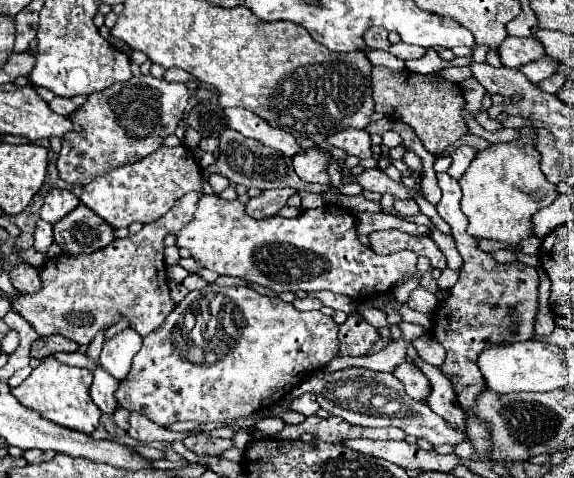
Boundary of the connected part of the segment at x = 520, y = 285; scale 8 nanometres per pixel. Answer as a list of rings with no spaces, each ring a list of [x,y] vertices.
[[[450,183],[448,189],[444,191],[454,191],[454,193],[444,193],[442,197],[454,197],[454,205],[452,201],[446,203],[444,199],[436,205],[436,211],[442,219],[446,219],[446,223],[452,227],[452,237],[456,239],[456,247],[464,259],[464,265],[462,265],[462,271],[460,271],[460,279],[458,283],[450,289],[450,297],[446,297],[434,311],[434,329],[432,329],[432,335],[434,339],[446,349],[446,361],[442,363],[442,373],[448,375],[452,381],[454,381],[454,391],[458,395],[458,403],[462,405],[462,409],[466,409],[468,413],[468,419],[466,419],[466,433],[470,437],[470,443],[474,447],[474,457],[472,461],[490,461],[490,453],[492,453],[492,439],[490,439],[490,425],[480,419],[478,415],[472,413],[474,405],[476,405],[476,399],[478,395],[486,389],[486,383],[484,383],[484,377],[476,365],[478,361],[478,355],[484,351],[484,349],[490,349],[492,345],[500,345],[500,343],[506,343],[506,345],[512,345],[512,343],[518,343],[518,341],[530,341],[532,335],[534,335],[534,317],[536,317],[536,311],[538,311],[538,271],[526,263],[520,263],[520,261],[514,261],[514,263],[498,263],[494,261],[494,257],[490,253],[484,253],[480,249],[476,249],[476,239],[470,237],[466,233],[466,217],[464,213],[460,211],[460,207],[456,207],[456,197],[460,199],[462,193],[460,193],[460,185],[458,183]]]

